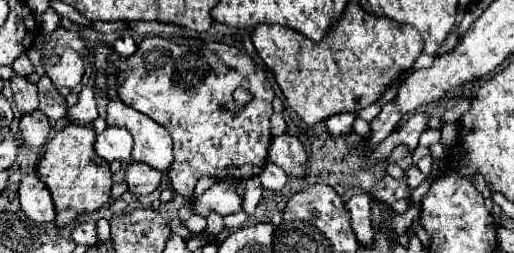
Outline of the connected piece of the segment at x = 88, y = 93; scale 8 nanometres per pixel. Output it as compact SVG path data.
M85 86L81 90L79 102L67 110L67 116L69 116L71 122L83 124L83 126L89 126L99 116L97 108L95 108L95 90L93 90L93 86Z

